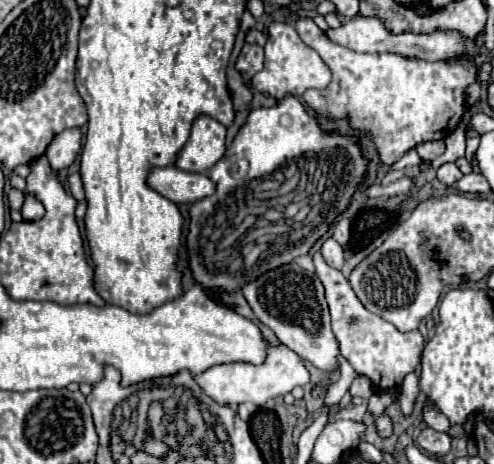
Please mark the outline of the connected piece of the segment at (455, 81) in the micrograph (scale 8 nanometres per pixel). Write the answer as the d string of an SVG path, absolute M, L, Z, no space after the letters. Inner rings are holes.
M298 19L294 27L296 27L300 39L302 39L308 47L316 49L318 55L322 57L322 61L324 61L324 63L330 67L330 71L332 71L332 83L330 83L326 89L322 89L322 91L318 91L318 89L310 89L310 91L306 91L306 93L302 95L302 99L308 103L308 107L312 107L312 109L314 109L316 113L320 113L320 115L328 115L328 117L332 117L332 119L350 117L350 123L352 123L354 129L370 129L370 131L374 133L374 141L376 141L376 147L378 147L378 151L380 151L380 159L382 159L384 165L394 165L394 163L396 163L406 151L414 149L416 145L426 143L426 141L444 139L448 133L452 133L452 131L458 127L458 123L460 123L460 119L462 119L462 113L464 113L464 97L466 97L466 95L464 95L464 89L466 89L470 83L476 81L476 75L474 75L474 73L476 73L476 67L474 67L472 59L466 57L466 59L450 59L450 61L428 63L428 61L422 61L422 59L402 57L402 55L394 55L394 53L374 53L374 55L368 55L368 53L356 53L356 51L350 51L350 49L346 49L346 47L342 47L342 45L330 41L330 39L326 37L326 33L324 33L322 29L318 29L318 25L316 25L312 19ZM338 53L354 53L354 69L352 69L352 65L338 65Z

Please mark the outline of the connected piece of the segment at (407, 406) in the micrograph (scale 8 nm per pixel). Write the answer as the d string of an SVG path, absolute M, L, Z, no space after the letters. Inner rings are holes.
M410 373L410 375L404 379L404 383L402 383L400 391L398 391L398 397L396 397L396 401L400 403L400 409L402 409L404 417L410 417L410 415L412 415L412 409L414 409L414 403L416 403L416 399L418 399L418 395L420 395L418 377L416 377L414 373Z

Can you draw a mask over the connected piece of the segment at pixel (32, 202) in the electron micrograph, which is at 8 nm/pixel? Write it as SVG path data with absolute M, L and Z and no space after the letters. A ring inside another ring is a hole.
M24 193L24 205L20 209L24 221L38 221L44 217L44 205L32 195L32 193Z

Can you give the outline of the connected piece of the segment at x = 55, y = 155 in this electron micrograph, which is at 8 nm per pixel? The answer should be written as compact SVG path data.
M66 129L46 149L46 159L50 163L50 169L54 175L58 175L60 169L66 169L74 163L76 155L82 147L82 133L80 129Z

